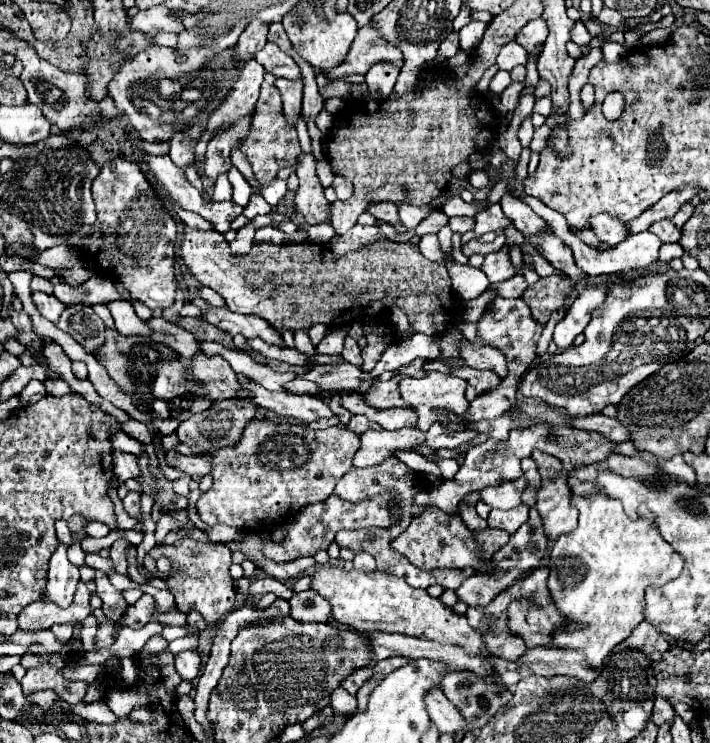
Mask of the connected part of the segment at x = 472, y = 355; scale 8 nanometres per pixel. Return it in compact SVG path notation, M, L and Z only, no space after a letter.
M462 338L462 358L466 360L468 366L478 368L478 370L492 370L500 378L506 378L508 368L506 368L506 358L500 350L488 348L488 346L476 346Z

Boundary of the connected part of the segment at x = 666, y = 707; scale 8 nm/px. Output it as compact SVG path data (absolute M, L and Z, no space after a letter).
M656 698L654 712L652 712L652 722L656 726L662 726L662 724L672 724L672 718L676 718L672 704L668 704L664 698Z

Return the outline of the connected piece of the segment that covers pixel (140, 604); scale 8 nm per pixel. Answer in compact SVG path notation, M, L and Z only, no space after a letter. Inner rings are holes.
M144 594L134 606L130 606L126 610L126 614L122 616L122 624L118 624L114 636L118 636L118 630L128 626L128 628L134 628L134 630L140 630L144 628L150 620L152 620L152 610L154 610L154 598Z

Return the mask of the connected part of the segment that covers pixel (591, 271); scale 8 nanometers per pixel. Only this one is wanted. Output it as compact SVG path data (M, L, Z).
M516 182L514 192L518 194L520 200L528 202L528 204L534 208L534 212L536 212L538 216L542 216L542 218L550 224L552 232L554 232L558 238L564 238L564 242L566 242L566 244L572 248L572 252L574 252L574 258L576 258L578 268L580 268L584 274L588 274L588 276L604 276L604 274L608 276L608 274L618 274L618 272L622 272L622 270L646 270L650 264L654 264L654 262L658 260L658 250L660 250L662 242L660 242L660 238L658 238L656 234L652 234L652 232L632 234L628 240L620 242L616 248L610 248L610 250L600 252L600 250L584 244L582 240L578 240L578 238L570 232L570 226L568 226L568 222L564 222L564 216L562 216L560 212L546 208L540 200L536 200L536 198L532 198L532 196L526 196L524 190L522 190L522 182Z

